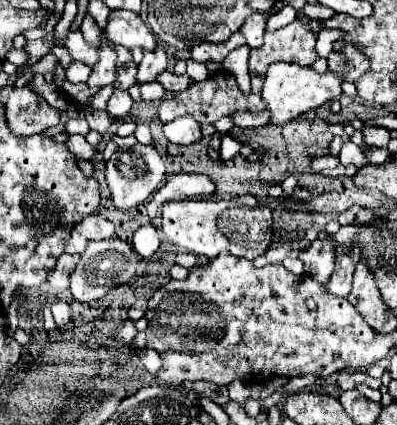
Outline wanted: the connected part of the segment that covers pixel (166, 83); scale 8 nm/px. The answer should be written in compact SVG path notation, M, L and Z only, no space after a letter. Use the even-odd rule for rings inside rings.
M163 71L163 73L157 77L157 81L165 87L165 91L171 91L171 93L185 91L185 89L189 89L189 85L195 83L187 73L175 75L175 73L171 73L171 71Z

